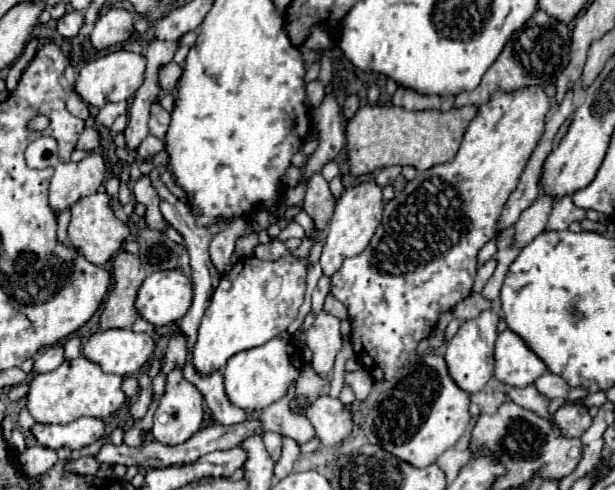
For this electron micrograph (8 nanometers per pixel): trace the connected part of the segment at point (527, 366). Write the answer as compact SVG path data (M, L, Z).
M511 330L499 334L495 342L495 378L503 384L525 388L547 370L545 362Z

